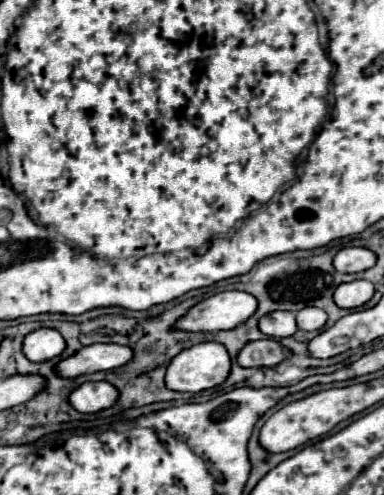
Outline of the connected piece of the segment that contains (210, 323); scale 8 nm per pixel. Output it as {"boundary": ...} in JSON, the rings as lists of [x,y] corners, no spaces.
{"boundary":[[[222,291],[192,307],[178,323],[184,331],[234,329],[248,321],[258,309],[258,299],[244,291]]]}

